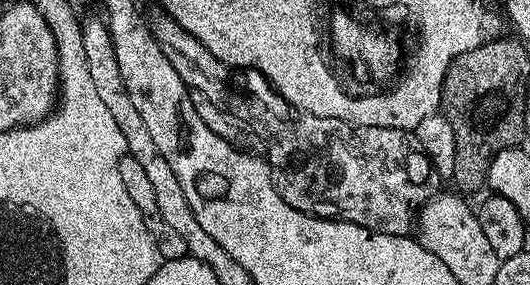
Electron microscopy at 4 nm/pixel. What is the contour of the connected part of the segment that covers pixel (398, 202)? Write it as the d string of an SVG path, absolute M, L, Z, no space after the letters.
M169 16L162 17L153 22L155 39L161 44L165 56L169 56L169 64L177 68L177 76L181 76L183 83L192 91L199 91L214 99L218 107L225 108L248 131L251 129L259 134L271 134L270 161L275 165L273 177L277 192L283 197L285 204L306 214L314 214L316 218L337 218L344 222L355 222L374 230L376 234L407 236L412 233L413 208L422 206L437 190L435 168L418 137L397 128L350 126L336 118L304 114L302 110L285 101L257 70L246 71L247 94L243 90L235 91L231 87L232 67L213 56L213 52L209 52L209 48L205 48L205 44L201 44L201 40L197 40L197 36L193 36L181 24L174 22Z

